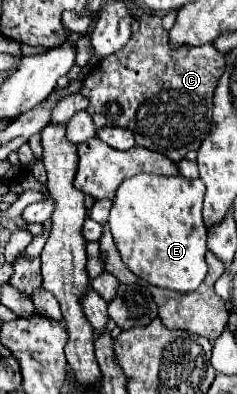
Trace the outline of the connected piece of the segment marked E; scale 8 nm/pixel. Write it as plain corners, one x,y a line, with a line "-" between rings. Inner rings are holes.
136,174
124,180
116,192
114,206
110,210
110,230
122,262
142,280
158,288
168,288
176,292
192,292
200,286
206,276
206,240
208,228
202,220
204,184
202,180
188,180
184,176
158,176
158,174

